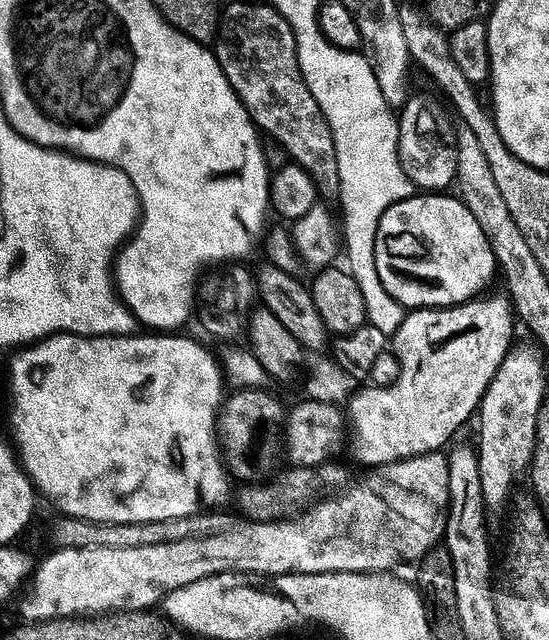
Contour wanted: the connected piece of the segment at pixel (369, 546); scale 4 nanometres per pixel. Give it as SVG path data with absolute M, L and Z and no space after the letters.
M430 452L428 456L385 464L382 468L374 469L368 476L371 477L361 481L356 488L348 487L332 495L335 496L332 500L320 499L294 520L281 520L277 524L236 523L231 532L220 537L201 537L196 540L171 542L169 545L141 546L140 549L55 550L40 568L38 565L30 581L29 591L22 597L23 616L27 619L24 621L98 618L121 612L151 610L156 607L154 604L162 605L170 593L193 582L201 582L205 578L213 578L226 572L267 577L295 573L325 575L334 572L391 574L396 571L394 568L399 568L402 564L414 565L444 543L451 500L450 462L443 452Z

